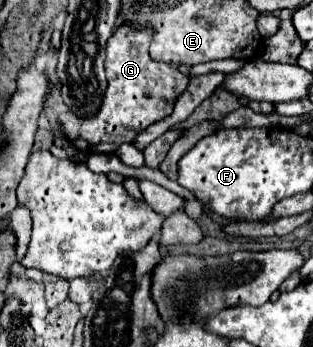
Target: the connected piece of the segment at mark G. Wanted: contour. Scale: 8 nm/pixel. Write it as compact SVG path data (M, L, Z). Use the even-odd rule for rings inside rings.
M121 24L115 28L111 40L107 40L107 60L105 72L109 80L109 88L105 92L99 116L91 120L75 120L71 110L63 104L59 96L59 84L55 92L49 96L49 106L43 110L51 128L59 128L63 124L67 138L71 144L85 154L105 152L113 154L119 144L133 142L139 132L151 126L157 120L167 118L173 112L177 98L187 90L189 76L179 72L169 64L155 64L149 56L149 46L155 30L151 26L137 26L137 24Z

